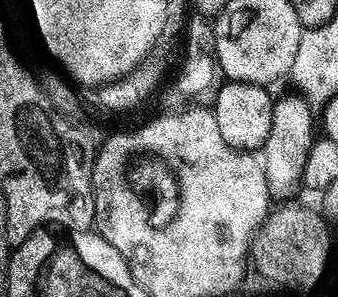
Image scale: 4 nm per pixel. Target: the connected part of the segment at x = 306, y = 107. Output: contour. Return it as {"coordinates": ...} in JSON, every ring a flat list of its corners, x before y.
{"coordinates":[[291,92,285,98,277,97,272,104,272,123,270,124,270,136,266,136,262,147,262,165,268,193,273,199,291,199,296,189,301,189,304,177,304,168,308,153,314,141,312,134,311,103,307,102,299,93]]}

